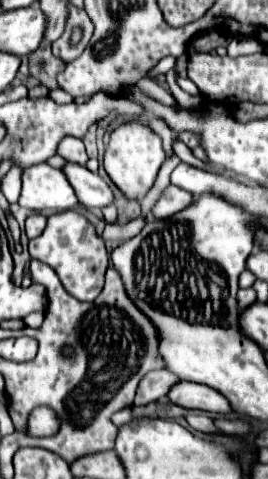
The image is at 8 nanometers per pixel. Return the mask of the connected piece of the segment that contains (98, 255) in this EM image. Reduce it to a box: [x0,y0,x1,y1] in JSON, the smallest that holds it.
[30,210,108,302]

